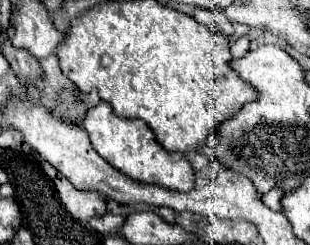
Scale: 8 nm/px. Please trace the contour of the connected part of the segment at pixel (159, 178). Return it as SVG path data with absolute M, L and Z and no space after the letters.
M101 101L97 107L89 109L83 119L83 129L89 133L93 149L115 169L127 173L127 177L143 183L161 185L175 191L189 191L195 183L195 171L185 155L171 153L155 141L153 131L139 119L117 117L109 103Z

